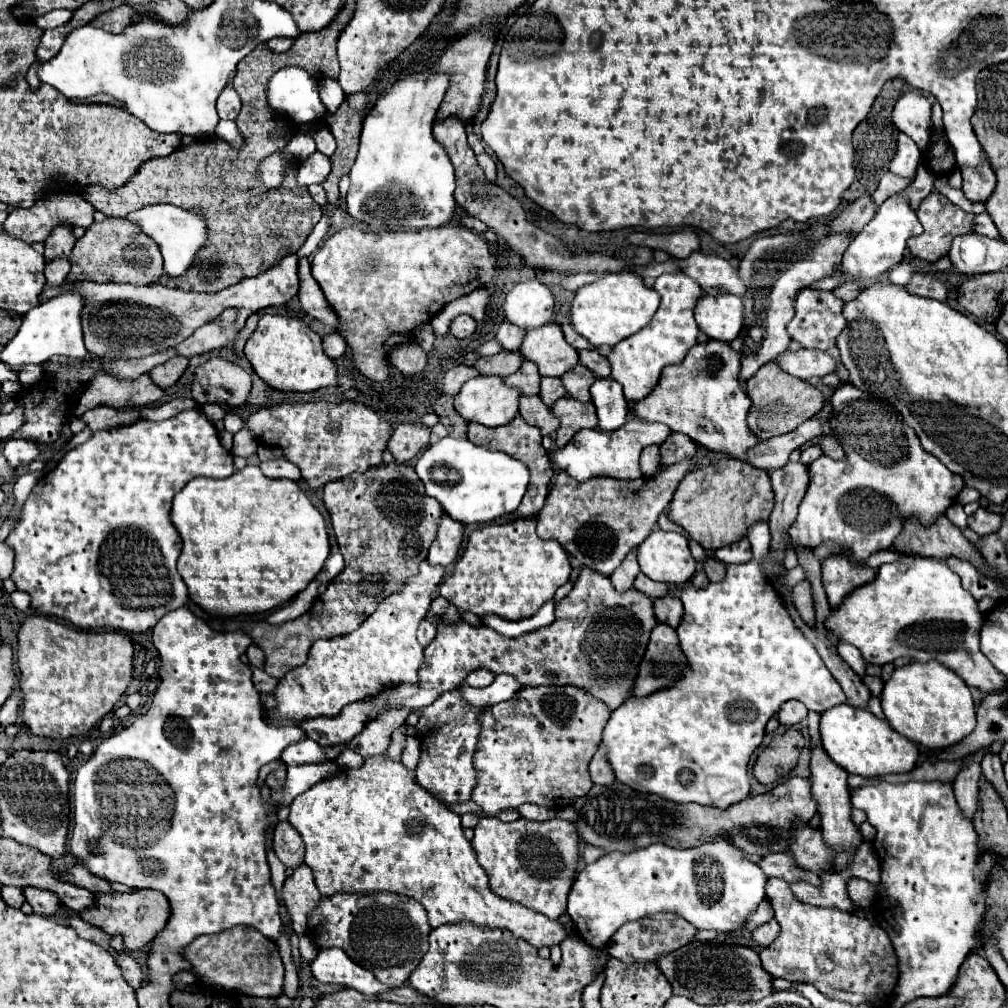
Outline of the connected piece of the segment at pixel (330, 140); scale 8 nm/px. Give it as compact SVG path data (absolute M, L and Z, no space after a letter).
M317 128L315 134L311 134L311 136L315 138L319 152L323 152L323 154L327 154L327 156L331 156L331 154L335 152L335 138L333 138L331 132L327 132L327 130L323 130L323 128Z

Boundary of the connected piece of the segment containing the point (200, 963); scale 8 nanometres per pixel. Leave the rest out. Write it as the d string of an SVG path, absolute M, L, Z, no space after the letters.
M235 926L221 934L199 936L185 948L185 958L193 964L197 976L209 978L225 990L241 990L247 996L279 996L283 990L283 962L273 940L249 926Z

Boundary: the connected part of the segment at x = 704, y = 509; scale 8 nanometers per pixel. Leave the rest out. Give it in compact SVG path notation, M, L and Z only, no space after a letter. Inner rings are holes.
M721 458L717 464L709 464L705 468L699 468L691 474L687 474L679 488L675 490L669 518L679 524L687 534L699 542L705 550L717 550L723 548L731 542L737 542L747 536L747 530L755 522L769 522L773 510L773 490L771 490L771 480L769 474L757 468L749 468L747 462L735 460L735 458Z

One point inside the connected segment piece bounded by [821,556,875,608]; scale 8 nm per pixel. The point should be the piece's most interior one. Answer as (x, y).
(840, 577)

